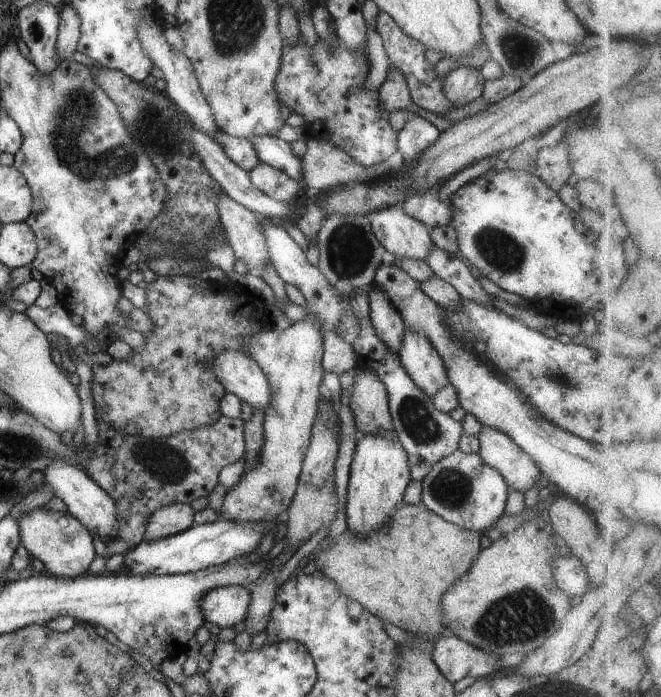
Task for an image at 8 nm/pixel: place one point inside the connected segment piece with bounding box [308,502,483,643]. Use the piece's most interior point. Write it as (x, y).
(399, 573)

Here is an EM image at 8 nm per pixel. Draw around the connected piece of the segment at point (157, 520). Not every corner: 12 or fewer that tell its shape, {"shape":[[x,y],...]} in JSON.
{"shape":[[190,503],[156,509],[144,541],[188,530],[194,522]]}

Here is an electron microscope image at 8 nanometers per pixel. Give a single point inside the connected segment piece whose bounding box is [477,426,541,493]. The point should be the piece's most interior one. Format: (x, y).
(496, 449)

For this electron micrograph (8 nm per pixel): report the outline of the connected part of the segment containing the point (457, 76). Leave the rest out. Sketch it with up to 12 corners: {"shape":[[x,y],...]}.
{"shape":[[453,65],[441,89],[454,108],[482,98],[484,77]]}

